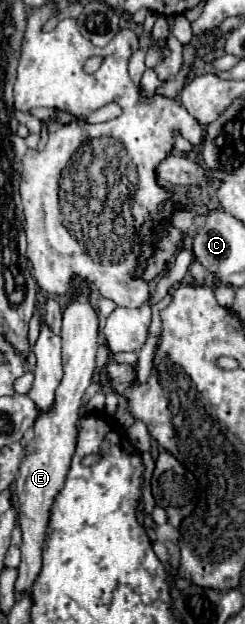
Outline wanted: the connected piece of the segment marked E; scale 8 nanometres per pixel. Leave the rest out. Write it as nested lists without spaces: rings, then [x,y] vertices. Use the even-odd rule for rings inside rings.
[[[74,292],[72,300],[64,308],[64,324],[62,324],[62,366],[64,378],[56,390],[56,404],[50,412],[40,414],[32,438],[26,444],[26,456],[20,464],[20,472],[16,478],[16,496],[18,496],[18,524],[22,528],[22,562],[18,566],[16,592],[30,592],[42,570],[42,548],[46,540],[46,528],[50,522],[50,508],[66,482],[66,474],[70,470],[70,460],[76,448],[76,420],[78,408],[84,396],[84,390],[92,382],[94,374],[94,358],[98,350],[98,314],[90,304],[90,298],[82,292]]]

